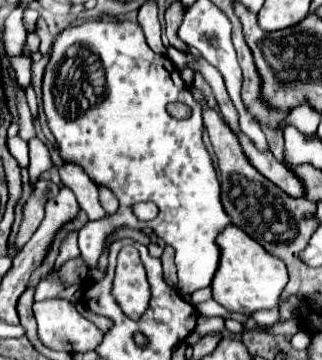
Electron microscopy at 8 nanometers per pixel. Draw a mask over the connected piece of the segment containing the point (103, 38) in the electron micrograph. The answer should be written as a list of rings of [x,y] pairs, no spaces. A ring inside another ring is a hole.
[[[128,20],[84,22],[66,28],[56,38],[50,60],[44,70],[42,106],[46,122],[56,138],[60,158],[66,164],[80,166],[98,186],[112,190],[122,206],[118,208],[118,212],[106,214],[104,218],[92,220],[80,228],[78,246],[88,270],[94,270],[98,266],[98,260],[106,250],[108,240],[114,236],[118,228],[152,228],[166,244],[170,244],[176,250],[178,292],[186,296],[198,288],[210,286],[212,274],[216,272],[220,260],[220,250],[214,238],[216,234],[220,234],[220,228],[230,224],[230,218],[220,204],[220,184],[216,178],[216,170],[202,142],[202,106],[194,100],[192,92],[188,90],[172,62],[166,56],[158,56],[148,48],[142,28]],[[168,102],[188,104],[192,108],[192,116],[186,120],[172,118],[166,112]],[[146,200],[154,202],[160,210],[160,214],[152,222],[140,222],[132,214],[132,204]]]

